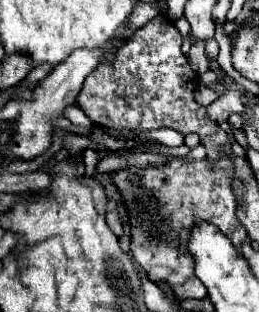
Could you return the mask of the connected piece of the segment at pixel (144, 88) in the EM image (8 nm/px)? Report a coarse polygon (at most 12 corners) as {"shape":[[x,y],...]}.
{"shape":[[155,16],[77,106],[121,134],[197,132],[215,160],[227,132],[193,98],[183,36]]}

